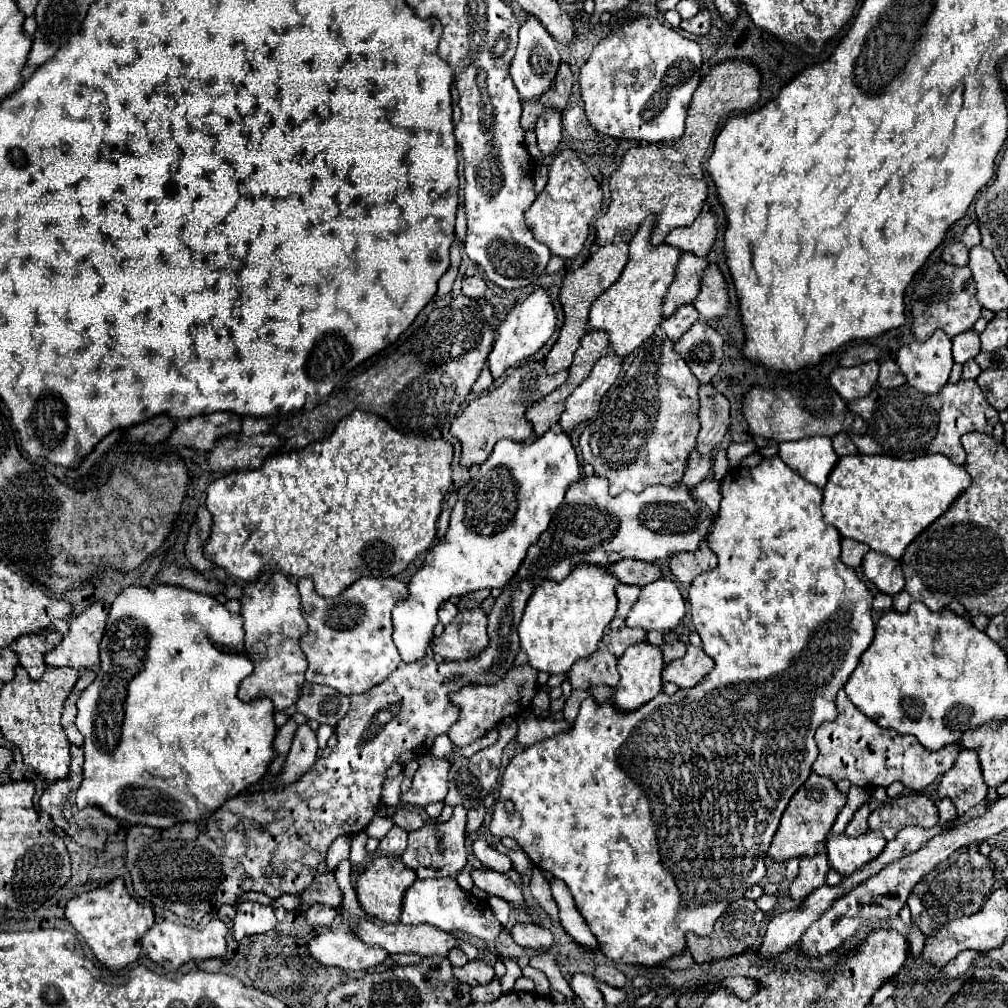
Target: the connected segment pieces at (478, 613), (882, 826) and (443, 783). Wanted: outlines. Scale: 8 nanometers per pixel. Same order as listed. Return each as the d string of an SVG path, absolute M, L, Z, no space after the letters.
M480 607L460 611L440 637L432 639L432 651L444 661L462 661L478 657L488 645L488 617Z
M918 793L900 795L888 801L880 809L876 809L868 819L868 827L874 831L882 831L886 841L894 839L896 833L906 825L932 827L936 823L938 823L938 811L934 801Z
M422 755L418 759L418 771L414 773L412 787L400 797L400 805L410 803L426 807L436 801L444 801L448 789L448 769L450 761L438 759L434 755Z

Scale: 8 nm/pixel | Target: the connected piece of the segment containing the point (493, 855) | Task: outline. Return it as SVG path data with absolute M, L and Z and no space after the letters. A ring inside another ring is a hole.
M476 839L472 849L474 849L474 855L484 863L486 869L492 869L492 871L498 871L498 873L508 873L512 869L512 863L510 863L508 855L496 851L484 839Z

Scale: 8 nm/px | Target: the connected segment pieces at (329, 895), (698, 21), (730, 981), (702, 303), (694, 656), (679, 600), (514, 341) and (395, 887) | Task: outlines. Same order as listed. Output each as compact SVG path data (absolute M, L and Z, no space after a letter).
M326 863L318 865L318 873L316 873L316 877L314 877L311 884L302 893L304 903L308 903L308 905L324 903L324 905L332 905L332 907L340 905L342 891L336 883L334 873L326 869Z
M700 11L696 17L692 17L688 21L682 21L680 23L680 29L682 31L688 31L692 35L704 37L710 31L710 11Z
M728 977L720 985L728 985L732 989L732 993L738 995L738 997L742 997L742 999L752 997L758 991L756 981L752 981L750 977Z
M710 261L708 269L702 275L700 283L700 293L694 299L694 307L702 315L702 319L714 319L722 317L728 309L728 293L726 293L726 281L716 267L714 261Z
M694 645L686 647L686 655L682 659L674 659L662 673L664 681L676 683L680 689L690 689L698 685L712 669L712 659Z
M660 579L660 581L648 583L646 587L642 587L642 595L634 603L634 607L630 609L626 625L628 627L642 627L646 631L654 629L654 631L668 633L684 619L684 615L686 615L686 605L684 605L684 597L682 597L678 585L672 579Z
M538 287L534 289L518 307L514 307L508 317L498 325L498 339L494 341L494 349L488 355L488 369L492 373L494 379L500 379L502 373L514 365L518 365L520 361L528 359L530 355L538 353L546 341L552 337L556 327L556 313L554 307L550 303L548 293Z
M382 855L382 857L374 859L372 865L368 865L366 871L358 877L356 895L358 895L362 909L368 915L372 915L372 917L376 917L378 921L384 921L384 923L398 923L400 913L402 913L404 893L414 883L414 879L416 879L416 873L412 869L408 869L400 859Z

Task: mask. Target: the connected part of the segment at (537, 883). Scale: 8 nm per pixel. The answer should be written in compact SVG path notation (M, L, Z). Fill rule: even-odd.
M538 867L532 869L530 891L532 891L532 895L536 897L536 901L540 903L540 907L544 909L544 913L556 921L556 919L558 919L558 909L556 909L558 905L556 905L554 899L552 899L552 893L550 893L550 885L548 885L546 873L544 873L542 869L538 869Z

